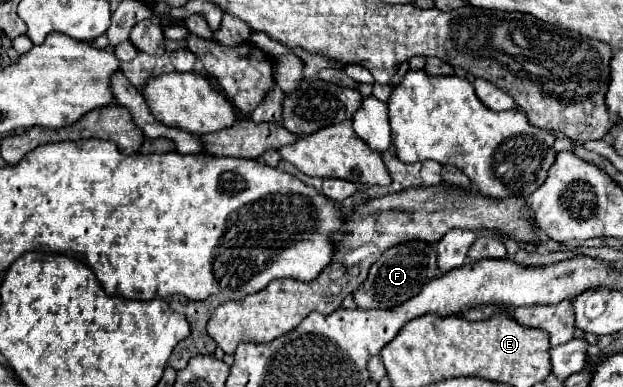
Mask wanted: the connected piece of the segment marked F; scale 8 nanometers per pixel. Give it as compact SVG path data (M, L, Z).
M385 252L369 270L367 280L359 286L359 290L353 294L355 304L359 310L373 310L373 308L395 308L415 294L421 292L421 288L433 280L439 274L437 268L437 256L435 254L423 254L423 252L413 252L413 254L393 254Z

